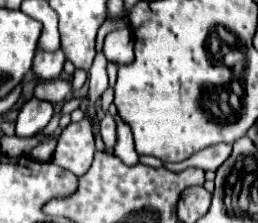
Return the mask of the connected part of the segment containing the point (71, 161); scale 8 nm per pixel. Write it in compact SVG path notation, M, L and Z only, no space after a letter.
M88 120L68 124L60 134L60 144L56 146L56 164L60 168L72 168L72 174L82 176L94 156L94 136Z

